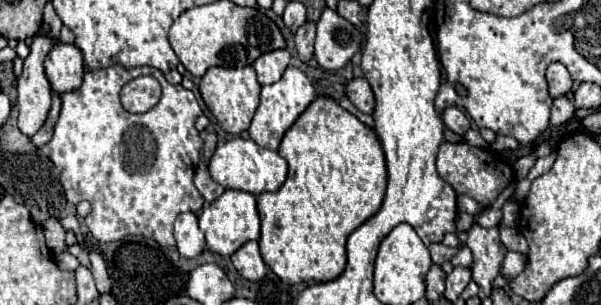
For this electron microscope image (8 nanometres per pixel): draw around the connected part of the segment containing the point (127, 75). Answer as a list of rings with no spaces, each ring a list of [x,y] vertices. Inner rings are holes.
[[[121,64],[103,68],[103,70],[89,70],[79,90],[67,92],[61,96],[63,106],[59,120],[55,124],[55,134],[49,144],[41,150],[43,154],[61,168],[61,184],[65,196],[71,204],[79,204],[79,200],[89,200],[93,210],[85,218],[85,224],[93,238],[99,242],[117,242],[129,234],[139,234],[145,238],[153,238],[165,248],[175,246],[173,238],[173,222],[181,212],[199,212],[203,208],[203,196],[193,184],[193,172],[199,162],[199,150],[203,140],[195,127],[195,120],[201,116],[201,108],[193,96],[193,92],[185,90],[183,86],[173,86],[165,80],[163,72],[151,66],[139,68],[123,68]],[[141,74],[151,74],[159,80],[163,94],[155,108],[145,114],[131,114],[127,112],[121,102],[119,94],[127,80],[133,80]]]

